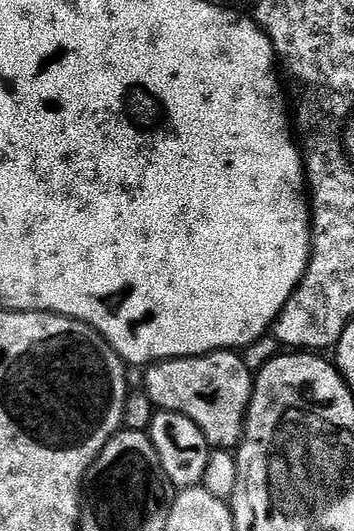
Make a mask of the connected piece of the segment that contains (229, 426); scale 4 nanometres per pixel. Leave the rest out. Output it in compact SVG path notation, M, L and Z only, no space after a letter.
M221 350L219 352L207 352L204 356L183 356L182 358L174 358L173 360L159 361L147 369L148 372L144 376L144 384L142 384L143 391L147 392L151 398L153 405L157 409L166 412L177 412L186 418L190 418L190 422L194 422L194 426L198 426L198 430L202 430L202 434L207 438L209 445L216 450L232 450L240 443L240 438L244 434L244 418L248 415L248 403L252 401L252 385L254 383L253 369L248 369L244 365L244 360L232 350Z

